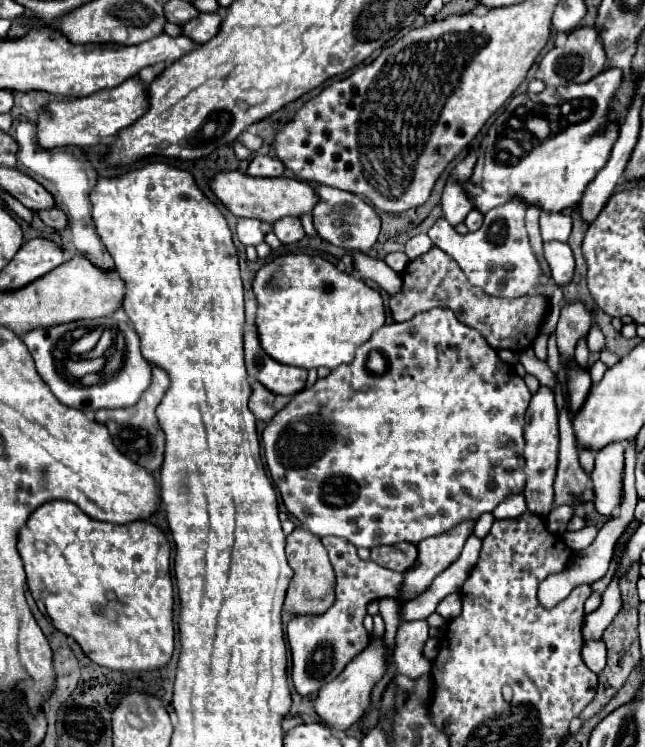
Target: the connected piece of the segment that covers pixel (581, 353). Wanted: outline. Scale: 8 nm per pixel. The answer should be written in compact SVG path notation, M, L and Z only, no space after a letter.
M582 339L582 341L578 343L578 347L576 347L576 363L578 363L582 369L586 369L586 371L588 371L588 355L590 355L590 351L588 351L588 347L586 347L586 339Z

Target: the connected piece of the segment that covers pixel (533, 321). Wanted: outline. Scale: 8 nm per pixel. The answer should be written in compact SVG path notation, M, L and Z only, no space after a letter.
M438 247L406 265L406 269L402 271L402 289L392 295L388 303L394 321L408 321L432 307L452 309L456 319L480 331L480 335L492 349L510 349L514 353L522 353L534 345L534 339L538 337L542 319L546 315L546 299L540 295L518 297L512 301L484 295L484 291L472 287L468 279L464 279L464 273L460 271L460 267L456 267L456 261L448 259L448 255L444 255L444 251L440 251Z

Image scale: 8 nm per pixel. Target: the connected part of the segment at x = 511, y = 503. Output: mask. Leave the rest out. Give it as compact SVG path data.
M516 493L516 495L510 495L506 497L500 507L496 507L496 511L492 511L494 519L514 519L514 517L520 517L526 509L526 501L524 501L524 495L522 493Z

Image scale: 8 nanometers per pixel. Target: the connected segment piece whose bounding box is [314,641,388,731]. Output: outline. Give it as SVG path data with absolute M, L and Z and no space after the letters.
M370 641L370 647L364 649L358 655L358 659L348 663L348 667L332 683L326 683L320 689L320 693L314 701L314 709L320 717L320 721L326 723L334 731L346 731L354 723L358 723L358 719L364 715L364 711L370 705L370 691L374 689L376 681L380 681L384 675L386 661L388 661L388 655L384 655L384 643L382 641Z

